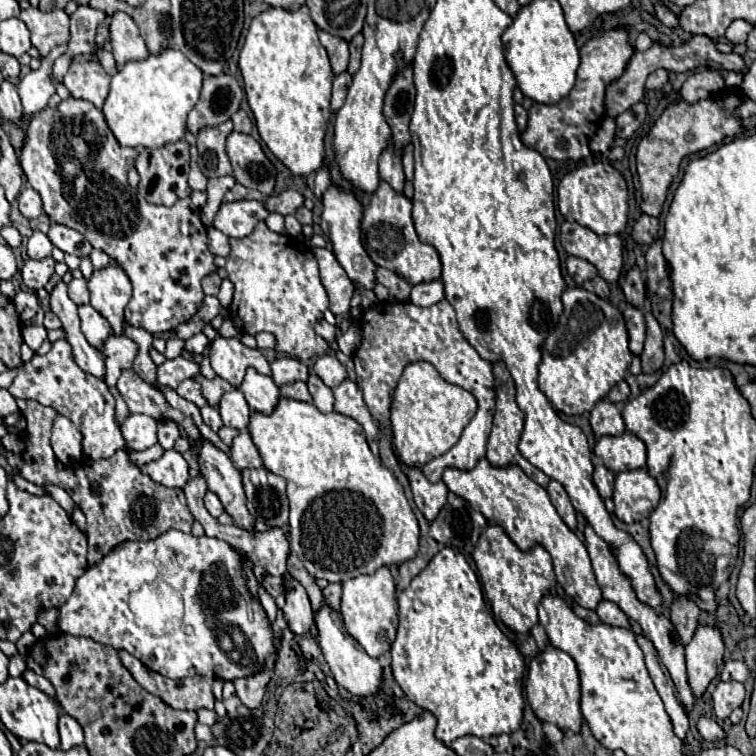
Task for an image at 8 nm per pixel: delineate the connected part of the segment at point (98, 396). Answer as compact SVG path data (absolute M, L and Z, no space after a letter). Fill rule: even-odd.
M65 339L53 343L47 355L33 355L31 361L23 363L9 387L15 399L35 399L41 405L53 407L59 415L67 417L83 435L83 455L97 461L111 457L117 449L125 447L121 427L115 415L115 399L107 389L105 381L81 371L73 361L71 347Z

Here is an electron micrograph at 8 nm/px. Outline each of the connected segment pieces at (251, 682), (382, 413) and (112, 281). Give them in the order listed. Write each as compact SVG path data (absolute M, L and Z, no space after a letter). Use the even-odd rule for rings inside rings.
M265 665L259 673L233 681L233 685L237 689L237 697L241 699L243 705L247 705L247 707L259 707L261 705L261 699L265 695L265 687L269 683L271 671L273 671L271 665Z
M443 299L431 307L417 307L413 303L385 301L363 313L361 331L363 331L363 341L361 341L361 347L353 355L357 383L363 391L363 399L371 417L387 433L389 433L391 391L393 387L397 387L397 379L401 377L401 371L405 369L407 363L429 361L437 367L439 375L445 381L455 383L475 395L479 409L475 417L471 419L471 423L463 429L459 441L455 443L455 449L449 449L445 455L435 457L433 461L423 465L421 471L431 483L437 483L441 481L441 475L447 467L455 467L463 471L473 469L479 463L479 459L485 457L485 445L491 433L491 419L493 419L493 407L495 407L493 371L491 371L491 363L481 359L475 347L471 347L467 339L461 335L451 303Z
M117 263L95 271L89 279L89 293L91 307L109 321L113 335L121 337L125 333L123 311L131 299L131 281L125 271Z

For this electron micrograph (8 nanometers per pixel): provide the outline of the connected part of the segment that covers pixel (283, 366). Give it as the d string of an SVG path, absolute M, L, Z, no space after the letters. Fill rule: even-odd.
M293 357L275 359L271 363L271 371L273 371L273 381L279 387L287 385L287 383L295 383L295 381L307 381L307 377L309 377L309 369Z

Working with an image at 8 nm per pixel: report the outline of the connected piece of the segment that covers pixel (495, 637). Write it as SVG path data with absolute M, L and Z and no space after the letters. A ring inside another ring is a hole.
M445 547L441 549L431 561L429 565L409 583L407 589L401 591L399 595L399 627L397 627L397 639L393 641L391 645L391 657L393 657L393 677L395 681L399 683L399 687L403 689L403 693L413 701L417 703L419 707L431 711L435 717L437 717L437 729L435 729L435 735L439 741L443 741L445 745L449 745L451 741L459 739L459 737L465 737L465 735L475 735L479 739L489 739L491 735L501 735L501 733L513 733L519 729L521 721L523 721L523 707L525 707L525 701L523 701L523 671L525 671L525 661L521 657L521 653L517 651L517 647L501 633L501 629L497 627L497 623L493 621L491 613L487 611L487 605L483 601L483 591L481 591L481 585L477 581L477 575L475 571L469 567L467 559L453 547Z

